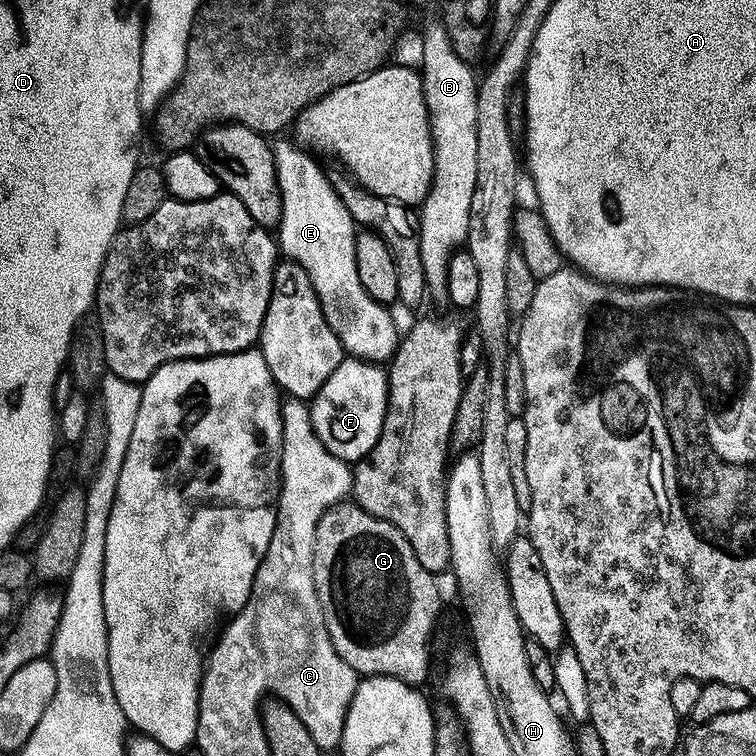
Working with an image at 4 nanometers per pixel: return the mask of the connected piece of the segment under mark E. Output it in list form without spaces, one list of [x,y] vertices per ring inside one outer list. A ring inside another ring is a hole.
[[[284,138],[275,139],[272,144],[272,157],[275,160],[276,183],[280,190],[280,222],[276,228],[276,240],[279,251],[283,255],[285,253],[287,259],[290,259],[295,264],[301,265],[302,268],[306,270],[307,276],[311,280],[311,285],[314,286],[315,294],[319,299],[319,304],[322,306],[323,316],[326,318],[330,328],[334,330],[335,336],[338,338],[340,345],[343,346],[345,353],[353,359],[371,360],[372,363],[379,364],[385,363],[386,361],[389,361],[393,353],[396,352],[396,348],[400,341],[400,330],[397,330],[396,328],[396,324],[390,314],[391,309],[387,305],[380,304],[376,299],[372,298],[359,281],[356,258],[356,237],[358,228],[355,220],[350,212],[346,210],[346,206],[343,205],[342,200],[338,198],[338,194],[334,192],[325,169],[322,166],[320,168],[317,162],[310,156],[312,154],[308,153],[305,149],[298,147],[293,141],[290,141],[290,143],[280,139]]]

